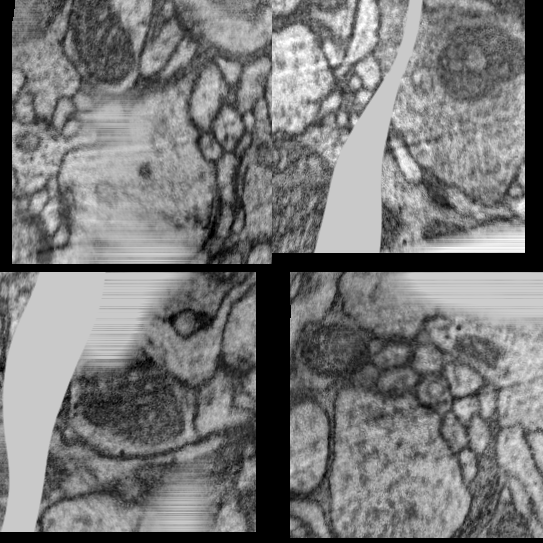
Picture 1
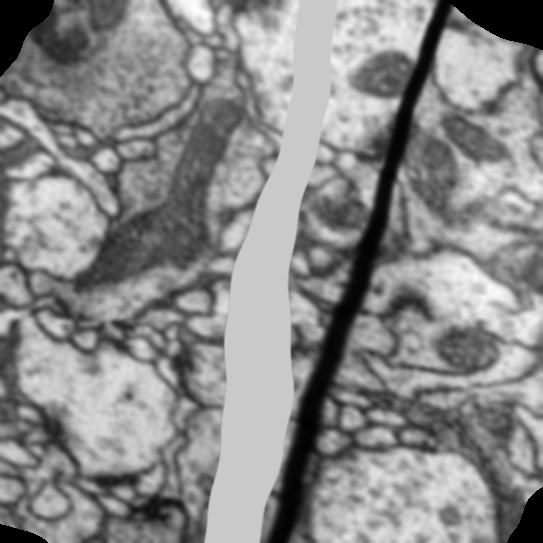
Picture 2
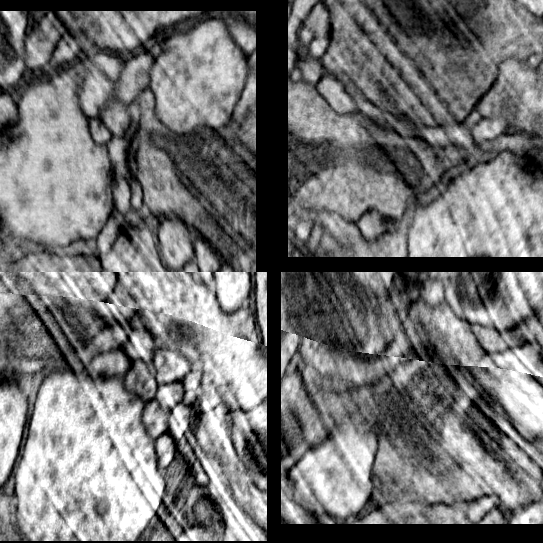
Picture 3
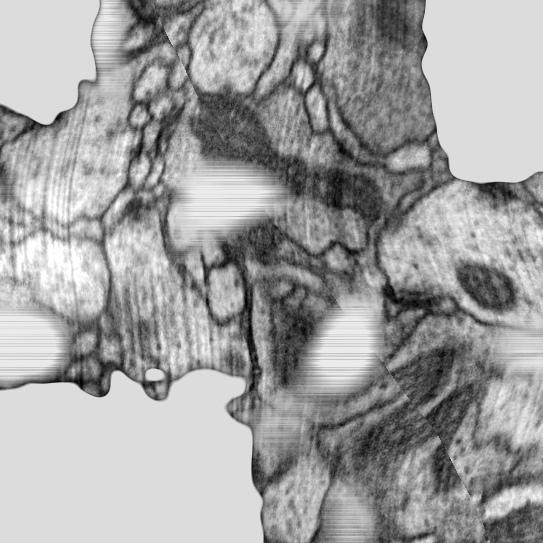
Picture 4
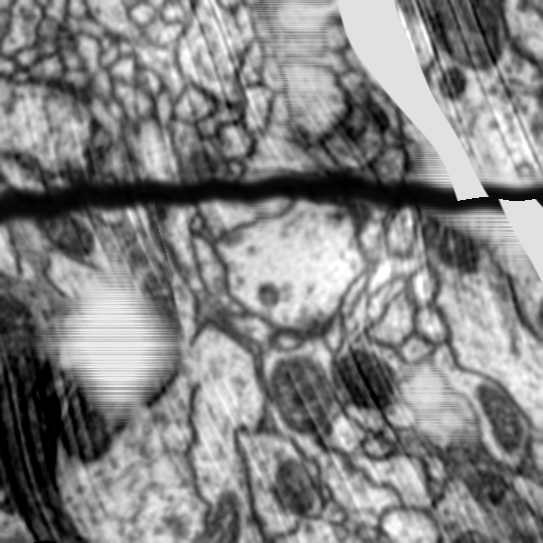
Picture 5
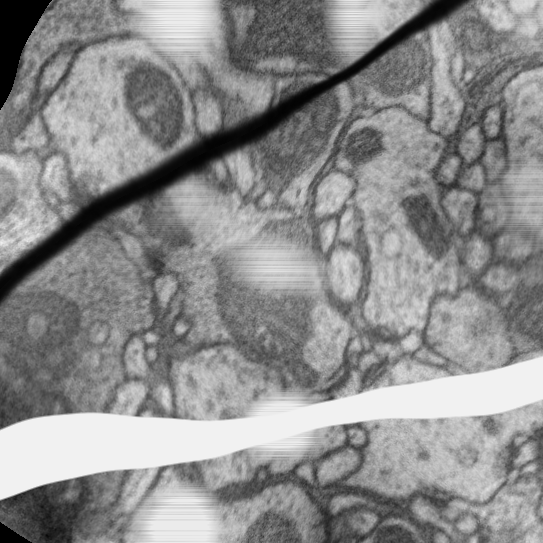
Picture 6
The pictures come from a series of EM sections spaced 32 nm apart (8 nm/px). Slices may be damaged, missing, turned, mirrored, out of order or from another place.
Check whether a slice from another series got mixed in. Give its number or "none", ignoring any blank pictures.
5

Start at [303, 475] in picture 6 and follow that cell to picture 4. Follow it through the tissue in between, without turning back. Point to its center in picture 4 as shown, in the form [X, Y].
[73, 159]

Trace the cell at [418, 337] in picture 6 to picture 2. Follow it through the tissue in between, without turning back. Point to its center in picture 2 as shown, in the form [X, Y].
[167, 366]

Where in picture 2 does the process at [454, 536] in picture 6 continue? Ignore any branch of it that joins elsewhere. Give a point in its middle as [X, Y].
[33, 415]

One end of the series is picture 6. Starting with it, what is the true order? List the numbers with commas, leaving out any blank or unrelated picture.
6, 1, 3, 4, 2

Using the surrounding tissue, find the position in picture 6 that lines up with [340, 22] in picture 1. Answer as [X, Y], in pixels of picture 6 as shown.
[168, 487]

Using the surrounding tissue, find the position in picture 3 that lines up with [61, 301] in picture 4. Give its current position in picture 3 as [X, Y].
[62, 290]

